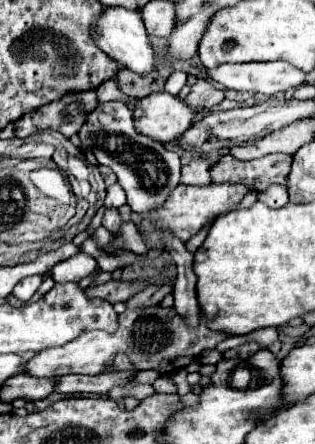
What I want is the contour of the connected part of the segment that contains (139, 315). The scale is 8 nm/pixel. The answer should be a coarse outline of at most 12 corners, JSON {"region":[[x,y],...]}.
{"region":[[160,304],[126,308],[92,330],[26,362],[38,378],[98,374],[126,354],[174,374],[226,332]]}

